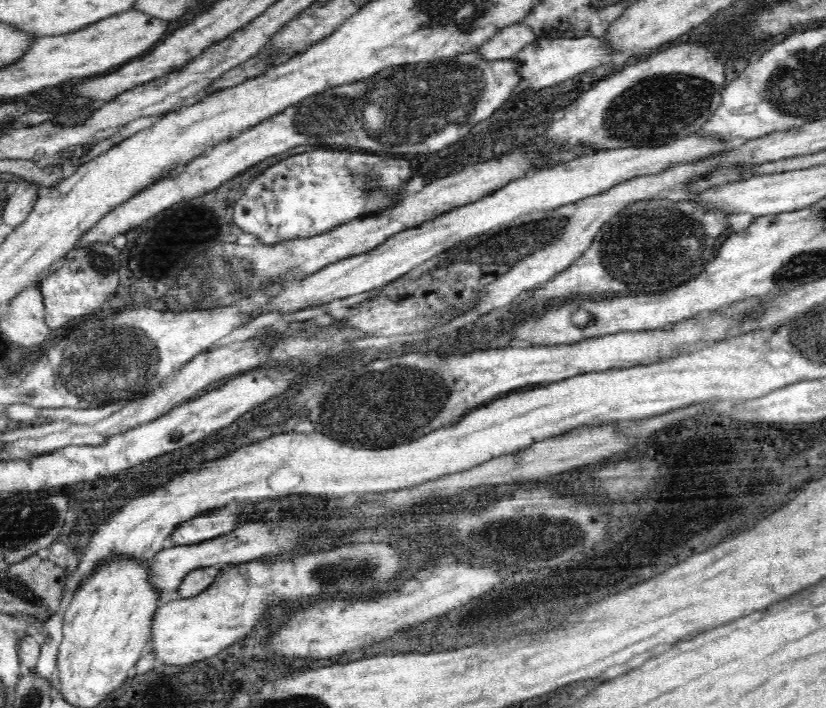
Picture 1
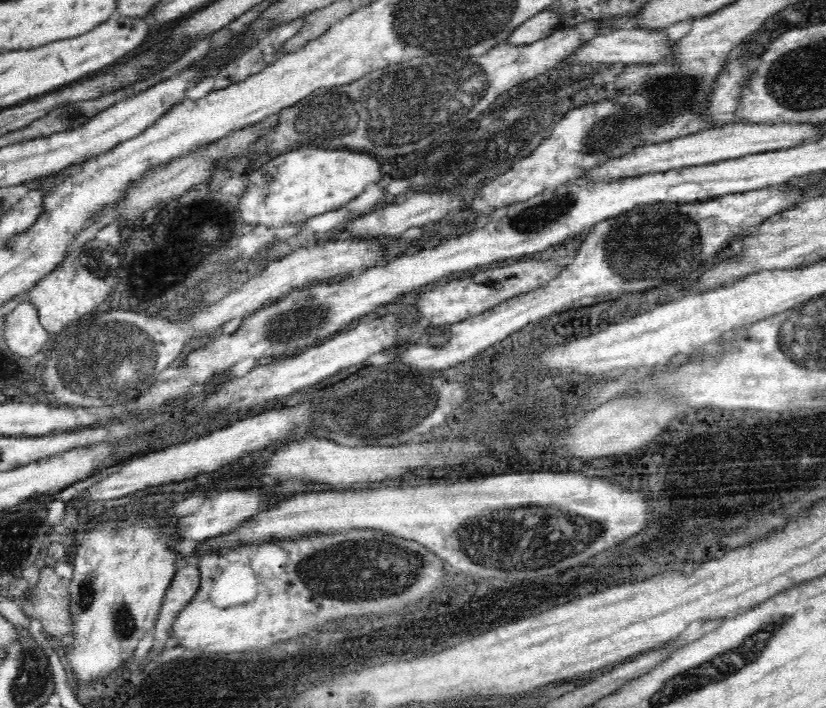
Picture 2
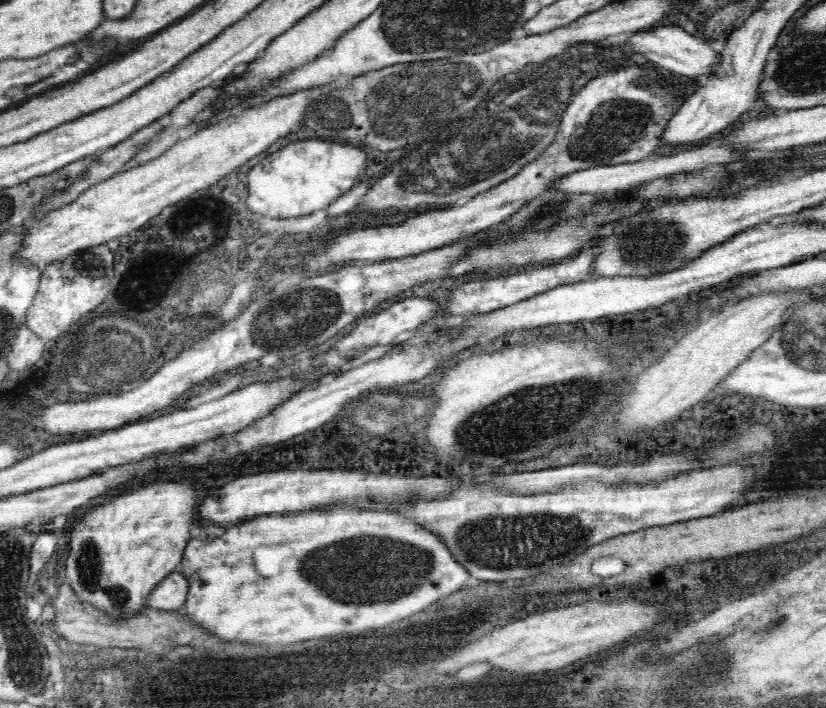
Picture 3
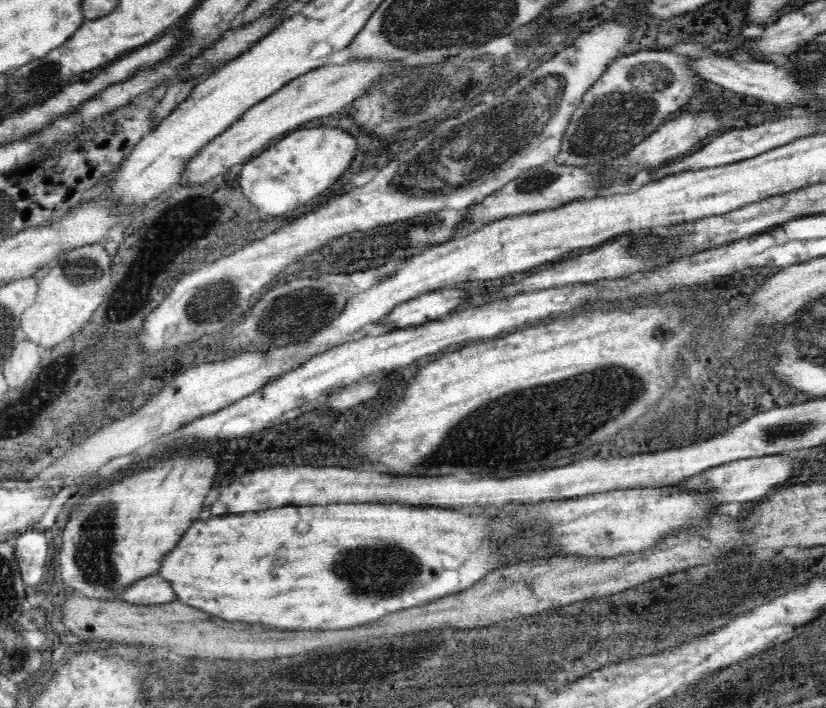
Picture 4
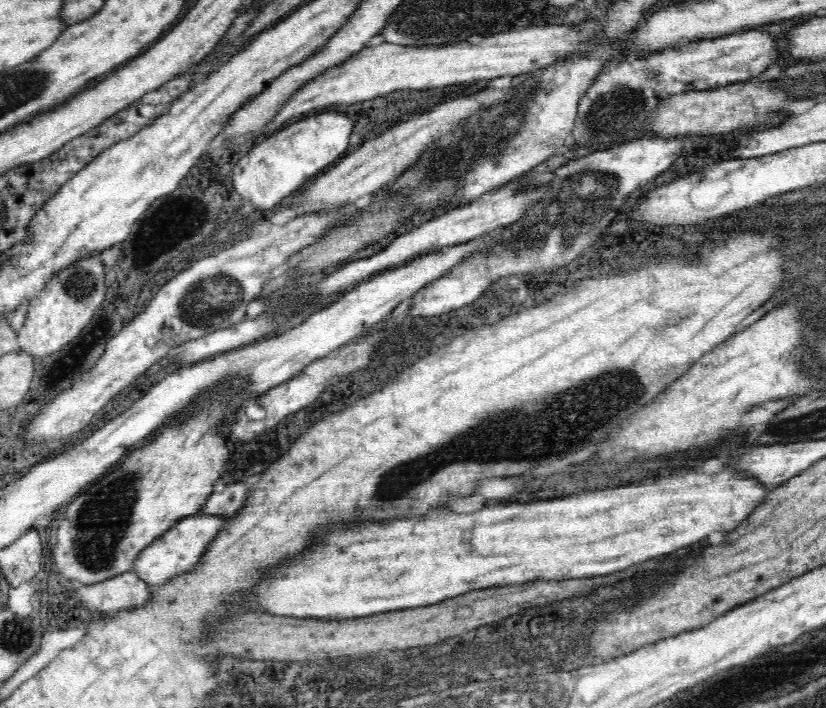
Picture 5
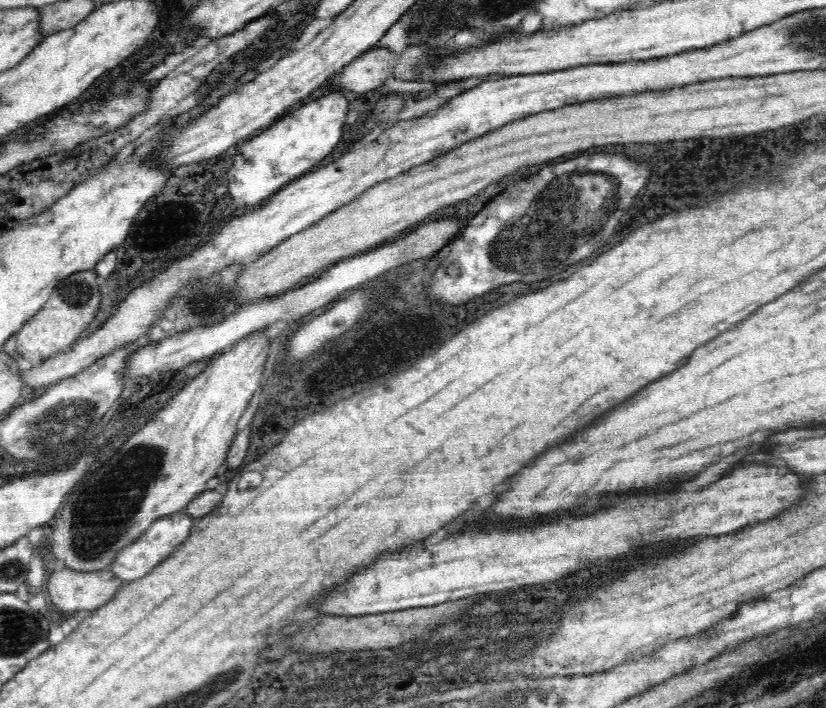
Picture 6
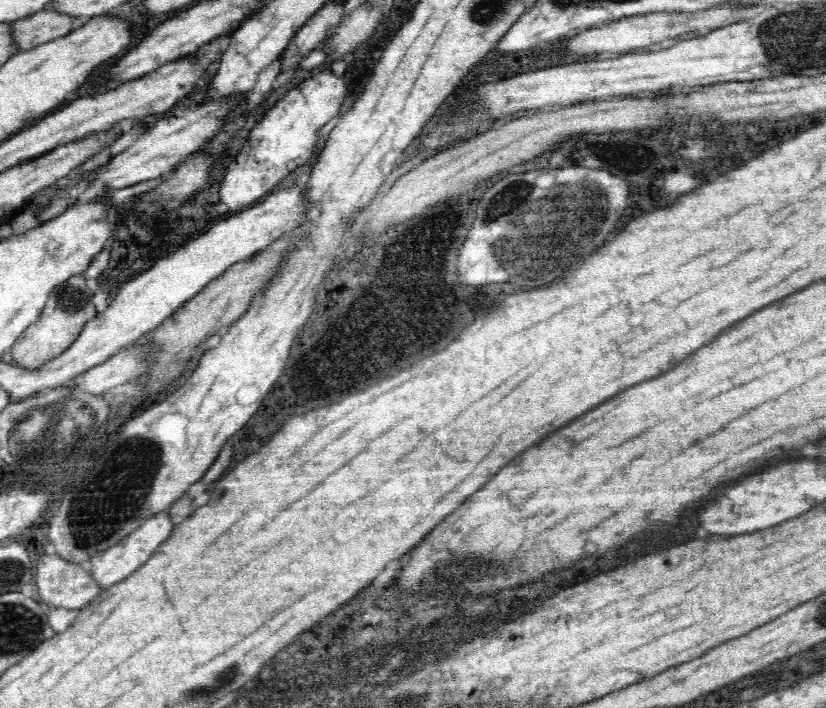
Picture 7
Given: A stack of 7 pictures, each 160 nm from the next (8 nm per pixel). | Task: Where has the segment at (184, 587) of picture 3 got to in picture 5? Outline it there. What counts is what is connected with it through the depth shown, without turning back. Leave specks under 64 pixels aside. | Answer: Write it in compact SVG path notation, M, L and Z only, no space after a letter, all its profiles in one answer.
M132 571L110 580L75 586L76 600L90 610L100 610L103 615L143 605L151 597L151 586Z

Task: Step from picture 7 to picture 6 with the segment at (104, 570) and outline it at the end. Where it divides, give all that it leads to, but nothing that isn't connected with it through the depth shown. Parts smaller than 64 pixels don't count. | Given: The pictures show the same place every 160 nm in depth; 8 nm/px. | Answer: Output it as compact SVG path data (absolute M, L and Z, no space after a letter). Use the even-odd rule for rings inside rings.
M177 512L157 518L134 542L126 548L119 550L110 564L109 570L120 579L120 581L136 581L148 574L158 563L164 562L170 553L184 542L192 528L192 518L186 512ZM170 518L170 520L168 520Z

